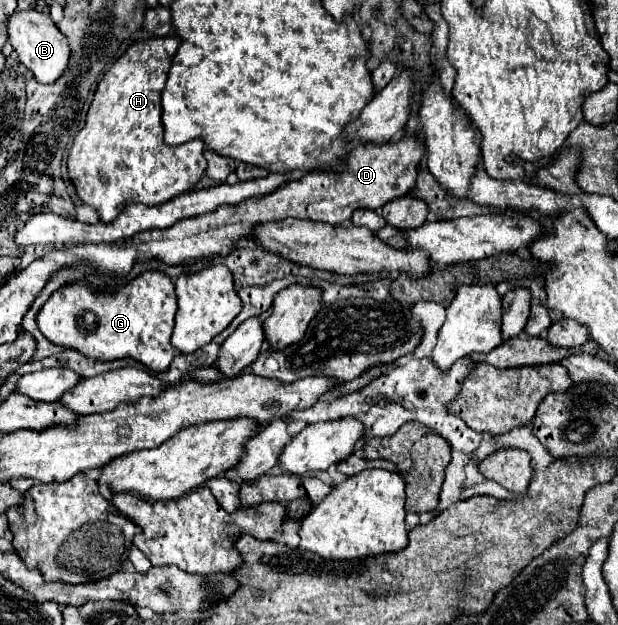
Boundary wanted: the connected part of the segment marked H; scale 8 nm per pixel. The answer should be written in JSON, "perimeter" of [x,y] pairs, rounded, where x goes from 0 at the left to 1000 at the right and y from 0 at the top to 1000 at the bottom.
{"perimeter":[[[236,62],[217,69],[159,133],[152,162],[142,174],[139,200],[123,216],[107,264],[110,264],[110,286],[120,293],[126,318],[155,334],[162,357],[181,357],[207,325],[262,328],[307,306],[333,274],[330,229],[324,222],[304,226],[288,235],[265,232],[265,203],[259,194],[262,184],[259,152],[272,114],[275,114],[275,88],[269,85],[265,62]]]}

